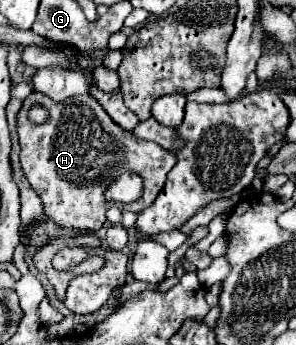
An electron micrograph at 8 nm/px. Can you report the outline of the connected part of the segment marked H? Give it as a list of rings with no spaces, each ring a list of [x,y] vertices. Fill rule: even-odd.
[[[31,94],[19,112],[17,132],[21,142],[19,156],[23,172],[31,188],[39,194],[45,214],[61,226],[81,228],[85,232],[99,230],[107,220],[105,212],[111,206],[143,212],[153,204],[165,184],[167,172],[177,164],[175,154],[163,150],[159,144],[145,142],[133,132],[123,132],[123,128],[111,122],[103,106],[89,94],[75,96],[65,102],[51,102],[51,98],[45,98],[43,94]],[[35,104],[41,104],[49,112],[49,118],[41,126],[35,126],[29,120],[29,110]],[[29,146],[41,148],[29,156]],[[123,172],[135,172],[143,178],[143,198],[129,206],[109,202],[103,196],[107,186]]]

